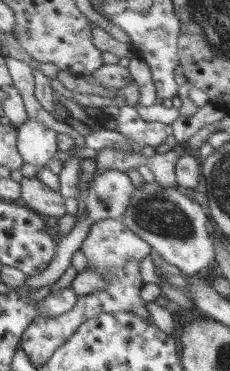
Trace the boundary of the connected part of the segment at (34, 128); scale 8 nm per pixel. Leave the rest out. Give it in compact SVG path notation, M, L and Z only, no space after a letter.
M27 120L17 130L17 150L25 164L44 167L54 157L57 149L57 134L36 122Z

